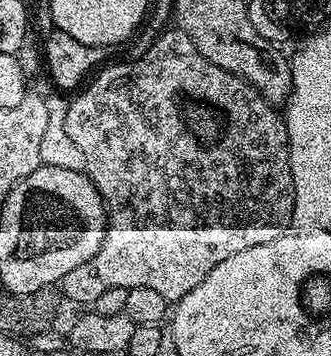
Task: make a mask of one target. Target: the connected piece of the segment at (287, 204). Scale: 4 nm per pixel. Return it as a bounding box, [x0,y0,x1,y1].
[58,26,294,306]

